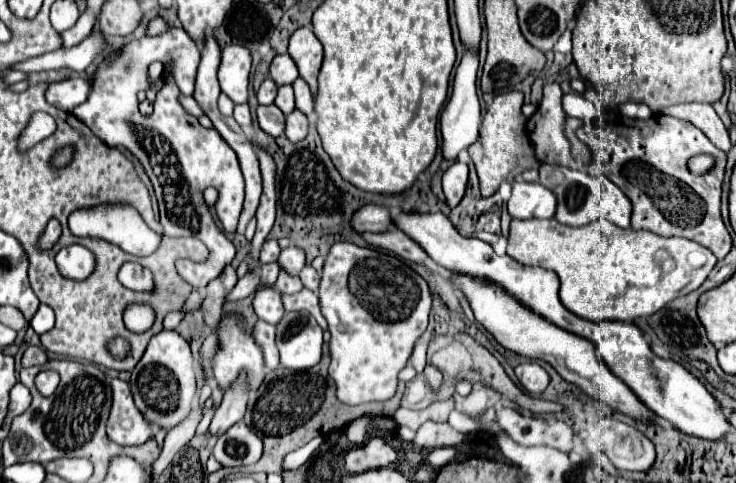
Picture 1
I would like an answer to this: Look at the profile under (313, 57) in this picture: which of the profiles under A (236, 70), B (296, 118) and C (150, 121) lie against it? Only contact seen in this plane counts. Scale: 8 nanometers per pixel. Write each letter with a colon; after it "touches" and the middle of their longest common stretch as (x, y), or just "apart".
A: apart
B: apart
C: apart

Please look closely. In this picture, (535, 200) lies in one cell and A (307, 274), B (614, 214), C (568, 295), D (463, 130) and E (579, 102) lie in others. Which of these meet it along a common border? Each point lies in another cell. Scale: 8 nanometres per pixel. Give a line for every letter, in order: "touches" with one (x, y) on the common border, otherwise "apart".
A: apart
B: touches (546, 187)
C: touches (534, 218)
D: apart
E: apart

